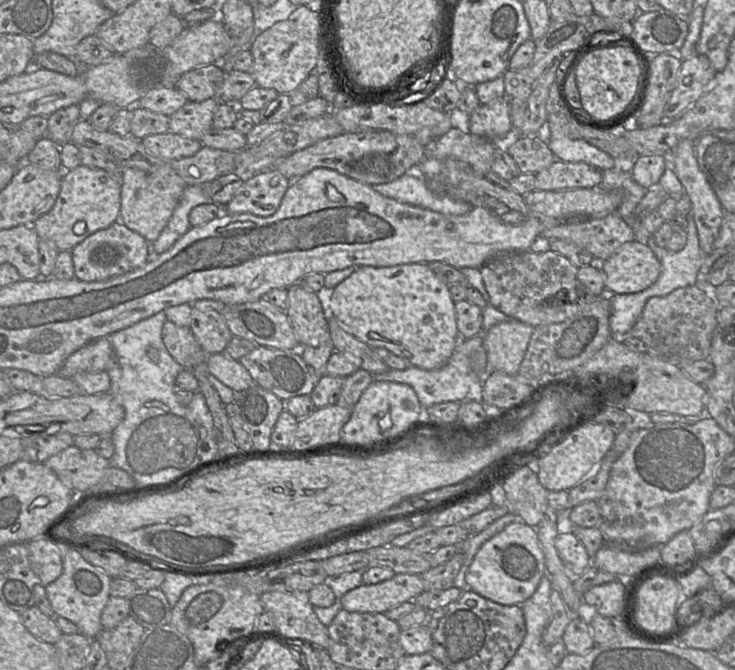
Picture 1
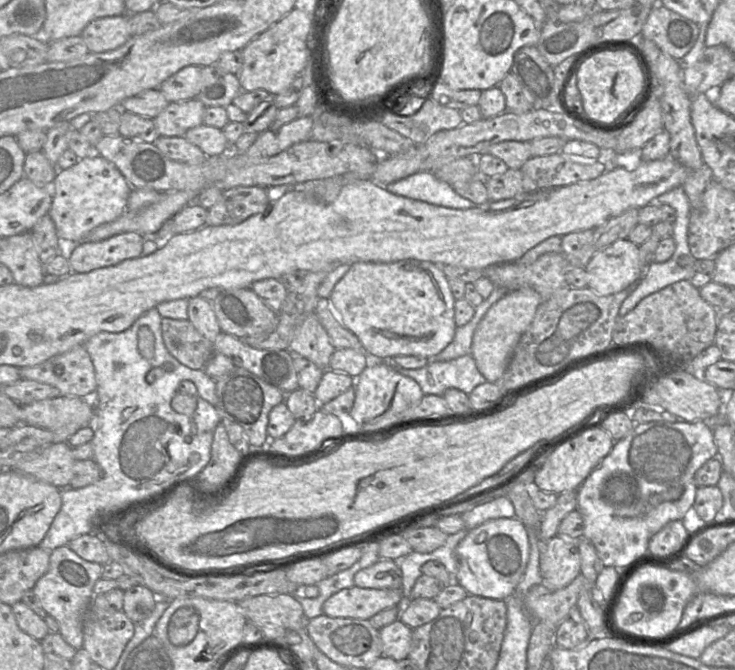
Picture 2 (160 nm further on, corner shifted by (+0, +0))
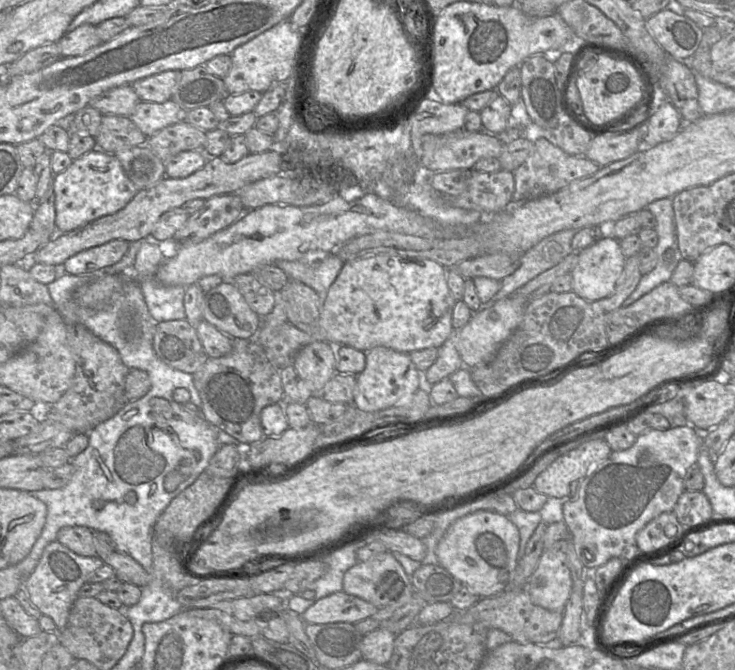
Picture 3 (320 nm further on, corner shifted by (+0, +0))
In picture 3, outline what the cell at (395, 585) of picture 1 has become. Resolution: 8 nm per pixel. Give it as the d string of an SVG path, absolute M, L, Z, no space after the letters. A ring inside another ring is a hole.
M344 591L323 597L309 607L302 615L305 623L356 623L371 617L379 608Z

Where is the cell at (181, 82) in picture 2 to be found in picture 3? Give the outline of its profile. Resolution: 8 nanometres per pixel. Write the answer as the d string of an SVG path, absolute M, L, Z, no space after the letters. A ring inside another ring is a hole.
M164 71L135 81L131 86L143 102L163 103L171 99L180 71Z

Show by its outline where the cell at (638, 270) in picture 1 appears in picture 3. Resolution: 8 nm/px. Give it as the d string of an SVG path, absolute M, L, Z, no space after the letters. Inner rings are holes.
M613 236L601 237L579 252L577 264L571 271L573 278L572 291L579 297L588 301L596 301L613 293L623 273L626 260L619 241Z

